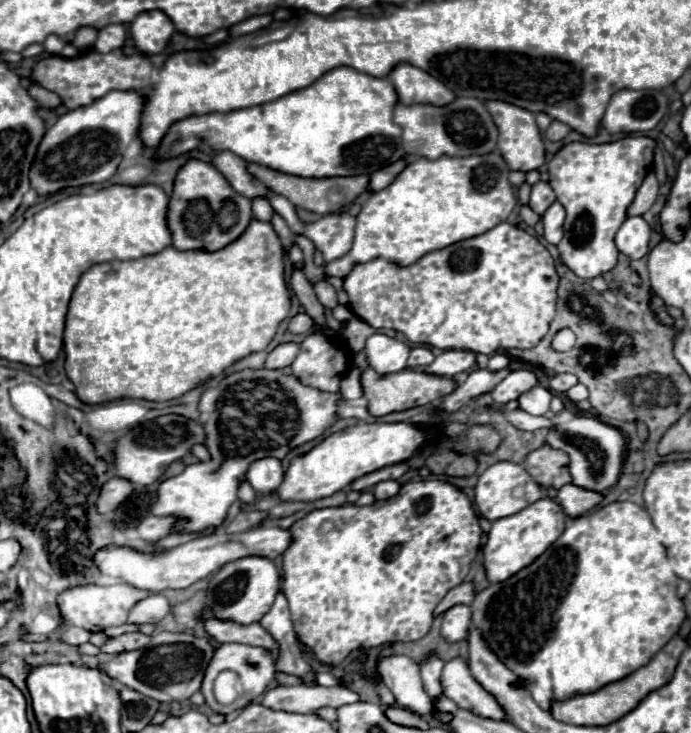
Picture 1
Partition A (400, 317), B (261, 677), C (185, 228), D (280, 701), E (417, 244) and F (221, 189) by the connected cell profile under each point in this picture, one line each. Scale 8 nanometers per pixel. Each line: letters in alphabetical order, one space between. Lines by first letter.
A
B
C F
D
E

